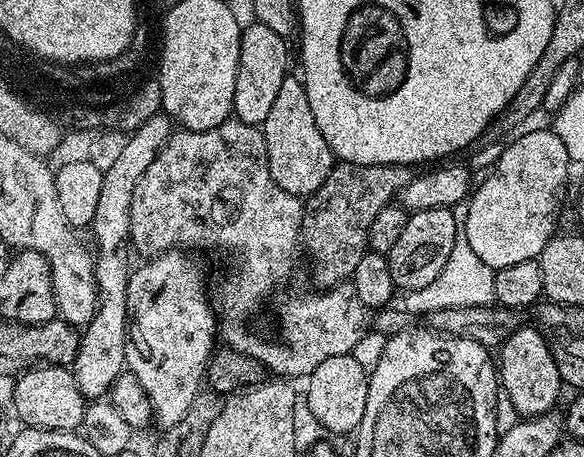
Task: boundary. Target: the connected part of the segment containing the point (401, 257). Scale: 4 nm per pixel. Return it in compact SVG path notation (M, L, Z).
M449 207L412 211L408 214L405 230L401 237L397 237L397 245L393 245L393 249L386 256L396 288L404 287L403 291L407 293L422 289L445 268L445 261L453 250L453 243L461 228L460 220L455 220L455 214Z

